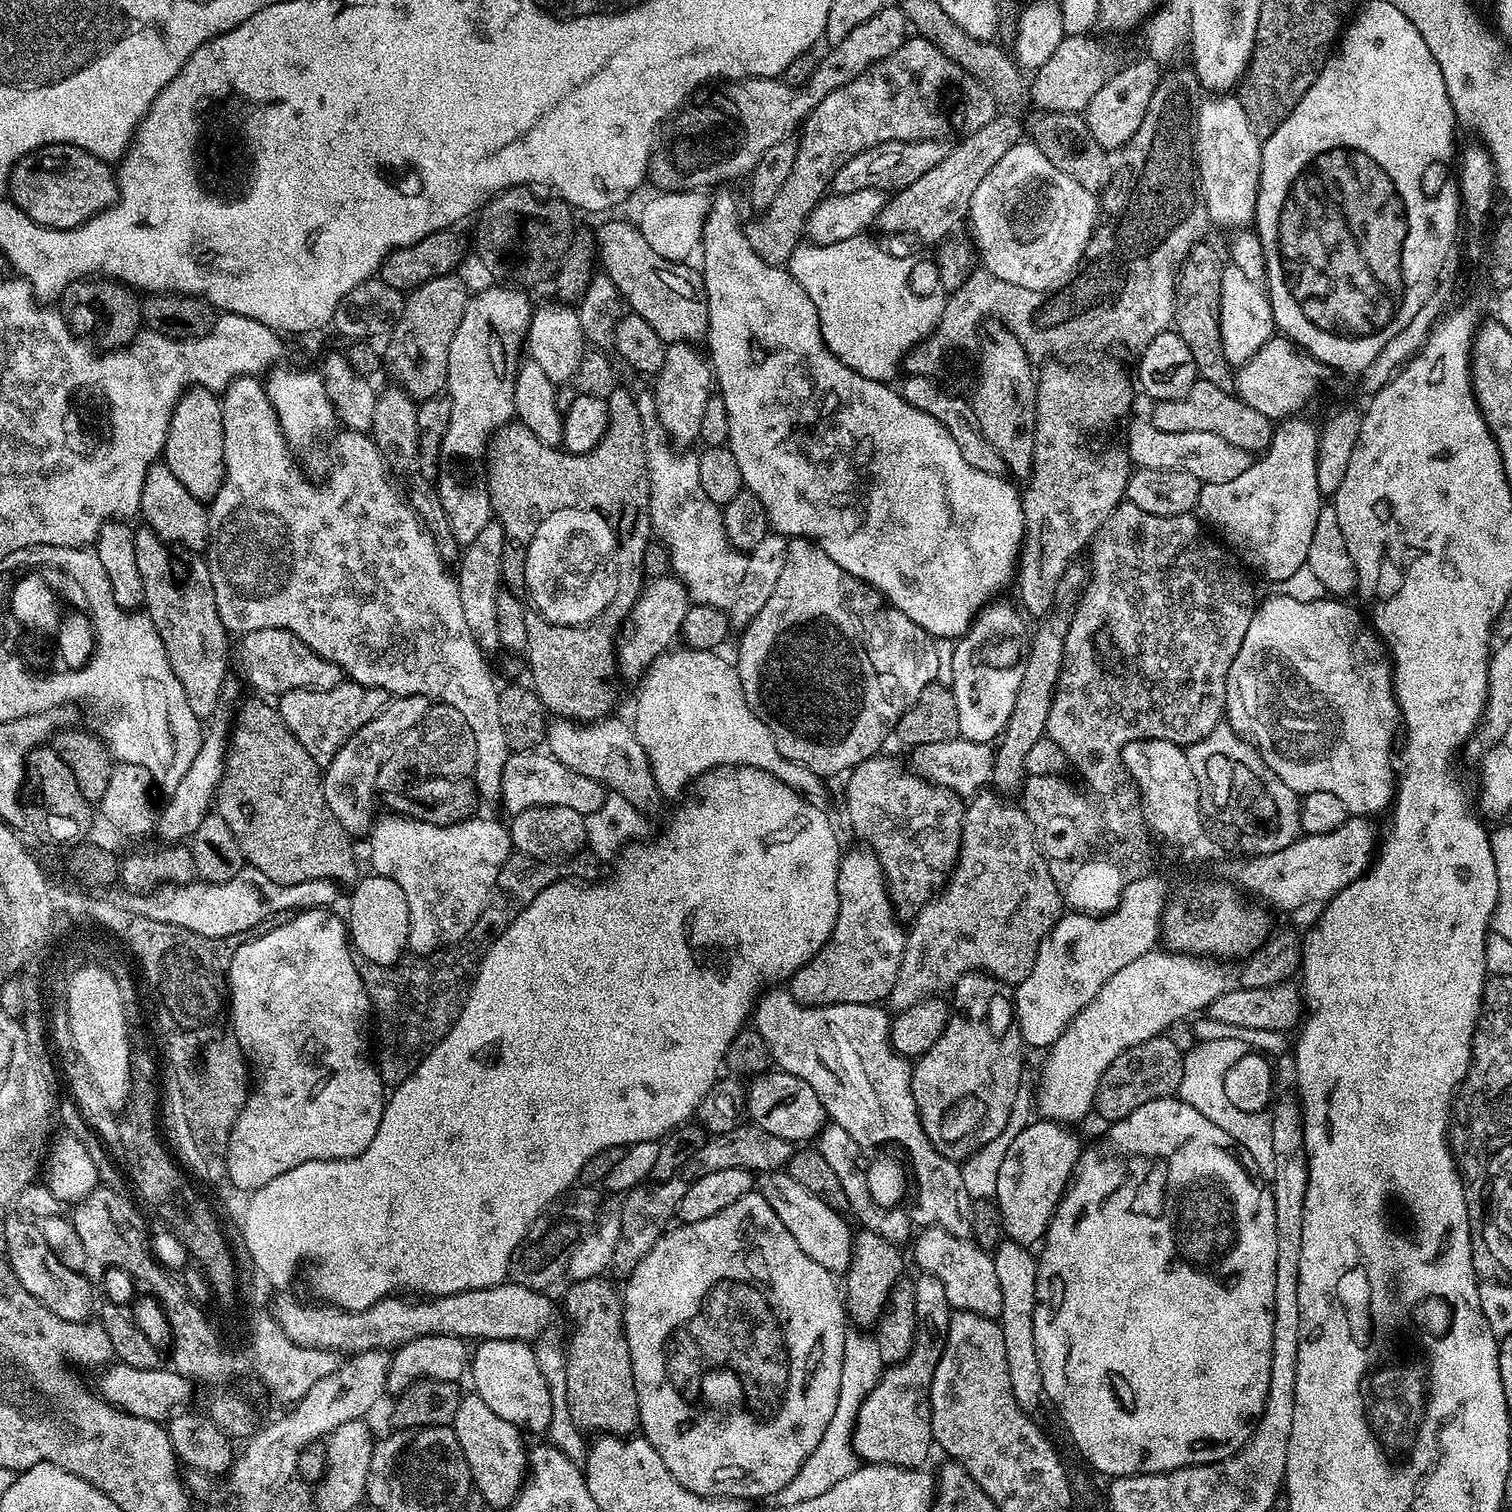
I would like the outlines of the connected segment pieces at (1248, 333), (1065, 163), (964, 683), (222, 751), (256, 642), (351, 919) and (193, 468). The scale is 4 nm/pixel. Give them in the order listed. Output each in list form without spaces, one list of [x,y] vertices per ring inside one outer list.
[[[1225,263],[1220,274],[1220,348],[1229,365],[1239,366],[1254,358],[1254,354],[1258,354],[1273,335],[1267,291],[1261,285],[1250,282],[1236,264]]]
[[[1035,111],[1029,114],[1028,124],[1026,120],[1026,136],[1031,144],[1042,150],[1042,154],[1046,154],[1046,158],[1050,158],[1050,162],[1054,162],[1058,170],[1062,170],[1062,174],[1070,174],[1070,178],[1081,183],[1086,190],[1095,193],[1102,191],[1112,176],[1112,168],[1107,158],[1109,155],[1097,140],[1090,136],[1083,115],[1065,111]]]
[[[1000,603],[985,604],[971,628],[955,641],[950,687],[958,706],[960,736],[983,744],[995,741],[1003,733],[1014,710],[1014,698],[1018,686],[1022,686],[1026,649],[1030,643],[1030,632],[1024,629],[1021,609],[1015,603]]]
[[[216,714],[211,717],[210,723],[207,725],[206,731],[203,733],[200,749],[198,754],[194,754],[194,762],[190,762],[190,770],[186,770],[182,782],[178,782],[178,786],[174,786],[172,792],[167,793],[166,799],[168,800],[159,809],[156,826],[154,829],[155,835],[160,835],[159,838],[164,842],[184,842],[187,841],[194,834],[194,830],[198,830],[198,826],[202,822],[202,818],[210,812],[216,798],[216,788],[220,784],[220,778],[224,773],[224,756],[228,753],[228,738],[230,735],[230,720],[229,717],[220,716]]]
[[[264,627],[245,633],[239,640],[238,656],[242,672],[259,695],[276,698],[292,689],[333,689],[343,681],[343,672],[336,664],[322,660],[289,631]]]
[[[361,875],[351,889],[352,901],[346,915],[348,938],[351,947],[359,955],[361,952],[368,964],[392,966],[405,959],[408,952],[410,906],[406,906],[406,894],[402,894],[402,886],[398,886],[398,882],[388,876],[367,875]]]
[[[185,388],[180,401],[174,406],[162,462],[170,466],[170,474],[194,494],[194,498],[210,502],[224,481],[224,455],[222,454],[221,397],[205,388]]]

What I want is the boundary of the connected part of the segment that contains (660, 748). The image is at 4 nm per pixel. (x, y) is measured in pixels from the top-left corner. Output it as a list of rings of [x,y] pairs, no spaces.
[[[679,647],[664,651],[649,666],[636,696],[634,731],[642,750],[646,750],[661,797],[683,797],[696,777],[711,768],[746,764],[766,770],[805,798],[820,798],[816,796],[824,792],[825,777],[778,754],[774,734],[750,710],[746,694],[742,694],[735,663],[727,664],[715,651]]]

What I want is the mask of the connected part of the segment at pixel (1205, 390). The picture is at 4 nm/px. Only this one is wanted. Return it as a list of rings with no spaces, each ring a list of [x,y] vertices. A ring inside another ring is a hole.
[[[1203,378],[1197,379],[1196,384],[1190,386],[1190,390],[1186,394],[1182,394],[1180,398],[1161,400],[1153,408],[1156,409],[1150,413],[1152,424],[1158,426],[1158,430],[1166,430],[1170,434],[1182,434],[1183,432],[1218,434],[1218,438],[1226,438],[1226,442],[1230,442],[1230,446],[1238,446],[1253,454],[1263,453],[1272,441],[1274,424],[1273,421],[1266,418],[1266,414],[1258,414],[1258,410],[1254,410],[1252,406],[1246,406],[1240,397],[1233,394],[1229,389],[1214,386],[1209,380]]]

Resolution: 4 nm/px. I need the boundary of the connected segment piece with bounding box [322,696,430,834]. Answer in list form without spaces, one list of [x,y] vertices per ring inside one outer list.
[[[398,696],[389,699],[384,711],[378,713],[370,722],[366,722],[366,726],[362,726],[362,730],[355,732],[336,751],[334,758],[328,761],[322,772],[326,806],[330,806],[330,814],[334,814],[334,818],[344,827],[345,832],[355,834],[355,832],[367,833],[369,831],[374,822],[374,815],[372,816],[372,791],[376,788],[376,780],[381,779],[380,767],[386,763],[386,757],[392,745],[399,740],[402,733],[410,731],[426,715],[429,707],[430,702],[424,696]]]

